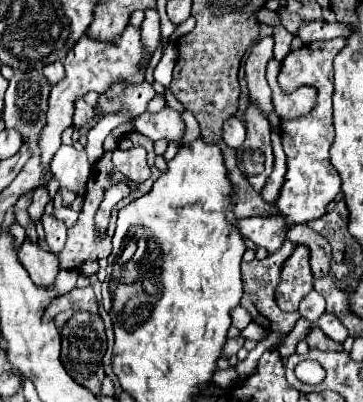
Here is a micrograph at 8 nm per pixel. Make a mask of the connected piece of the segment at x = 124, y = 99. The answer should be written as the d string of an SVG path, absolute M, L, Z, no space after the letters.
M119 82L115 86L109 86L109 90L105 94L99 96L99 106L95 108L97 112L103 110L105 114L109 112L117 112L121 108L133 112L135 116L143 114L149 100L153 100L155 90L151 84L143 82L137 86L125 86L125 82Z

